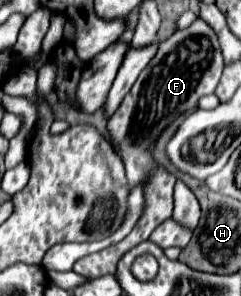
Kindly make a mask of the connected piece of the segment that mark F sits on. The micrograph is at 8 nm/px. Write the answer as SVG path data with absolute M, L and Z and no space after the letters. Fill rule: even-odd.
M195 20L191 26L187 26L183 30L175 30L165 42L159 44L157 54L145 66L145 70L139 74L131 92L125 96L119 110L107 122L109 142L115 146L117 154L121 156L121 160L125 164L125 178L127 178L129 188L133 190L135 186L143 186L143 196L145 196L143 214L129 236L125 236L121 242L97 252L97 254L81 258L79 262L75 262L73 272L81 274L89 280L105 276L105 274L115 274L115 266L117 266L119 258L127 250L137 246L139 242L147 240L149 234L163 220L172 217L175 176L171 172L167 172L167 168L161 166L153 158L155 144L169 124L173 124L183 112L195 110L197 102L203 96L215 92L221 72L223 72L223 56L219 50L217 34L203 20Z

